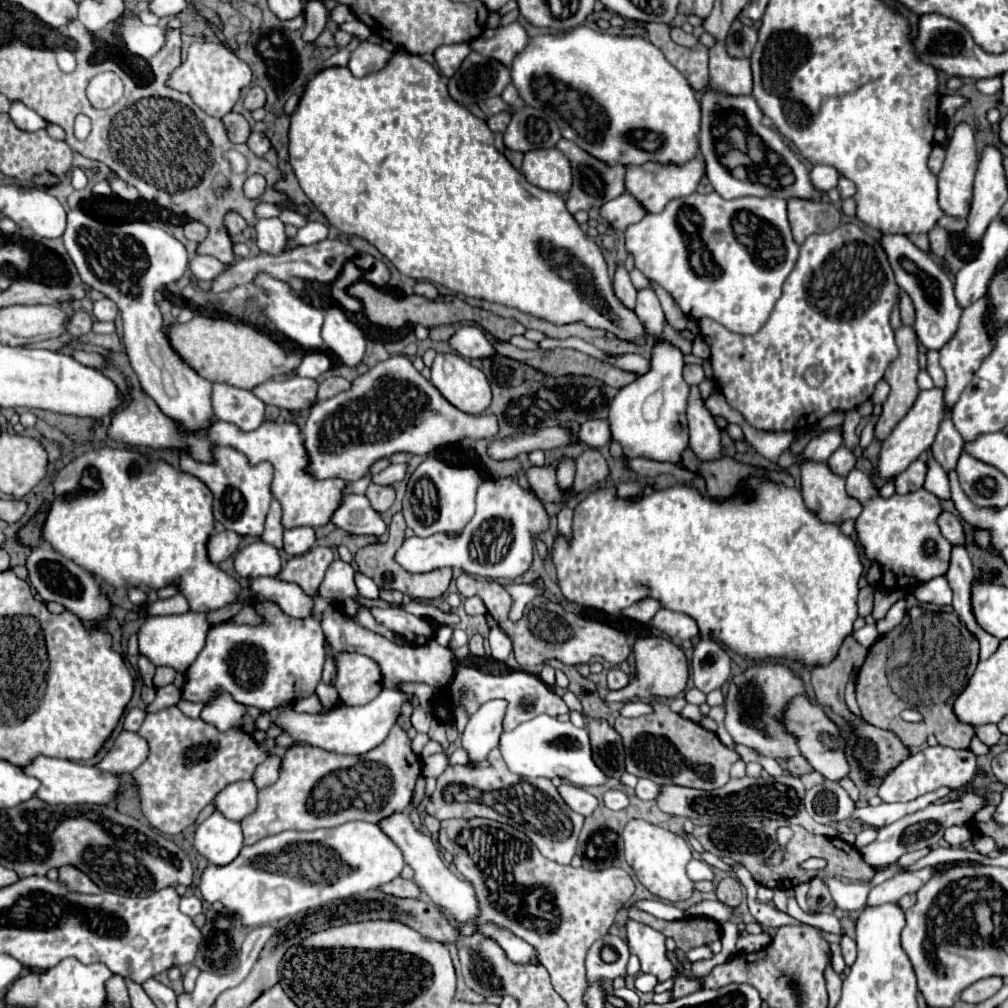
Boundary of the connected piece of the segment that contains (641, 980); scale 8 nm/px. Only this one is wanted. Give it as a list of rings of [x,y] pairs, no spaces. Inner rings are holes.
[[[639,974],[635,978],[635,990],[637,992],[653,992],[655,986],[657,986],[657,978],[653,974]]]

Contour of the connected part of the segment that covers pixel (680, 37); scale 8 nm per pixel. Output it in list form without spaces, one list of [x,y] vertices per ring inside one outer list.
[[[671,28],[671,38],[673,38],[679,46],[685,46],[685,48],[691,48],[691,46],[697,46],[697,44],[699,44],[699,40],[697,40],[693,34],[683,32],[681,28]]]

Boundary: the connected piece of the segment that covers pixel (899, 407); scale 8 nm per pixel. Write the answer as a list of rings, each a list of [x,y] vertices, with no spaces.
[[[901,326],[895,332],[895,340],[897,340],[897,346],[899,346],[899,356],[895,358],[895,362],[891,362],[891,366],[885,372],[885,380],[891,386],[891,394],[889,394],[887,402],[883,404],[883,414],[879,416],[879,420],[875,424],[875,438],[879,442],[883,442],[883,438],[887,438],[887,434],[891,434],[891,430],[903,420],[907,410],[915,404],[917,394],[921,392],[919,386],[917,386],[919,362],[917,362],[917,336],[915,336],[915,330],[911,326]]]

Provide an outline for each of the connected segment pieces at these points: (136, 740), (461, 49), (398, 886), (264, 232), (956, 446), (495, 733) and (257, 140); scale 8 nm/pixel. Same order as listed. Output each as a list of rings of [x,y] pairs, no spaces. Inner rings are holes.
[[[123,730],[115,740],[113,750],[97,764],[97,768],[113,774],[127,774],[137,770],[147,760],[147,754],[149,754],[147,740],[137,732]]]
[[[445,44],[445,46],[439,46],[433,54],[435,54],[435,62],[441,70],[443,76],[453,76],[455,70],[461,66],[463,58],[471,52],[471,46],[469,44]]]
[[[395,878],[389,884],[381,886],[379,890],[393,894],[393,896],[399,896],[399,898],[419,898],[421,896],[419,886],[415,886],[413,880],[403,880],[403,878]]]
[[[261,218],[255,228],[257,228],[257,246],[261,252],[275,256],[287,250],[285,224],[279,218]]]
[[[949,416],[941,422],[941,430],[939,430],[931,450],[933,450],[933,458],[937,460],[937,464],[941,464],[941,468],[947,474],[951,470],[955,470],[955,464],[957,464],[961,452],[963,452],[963,438],[955,430],[955,426],[953,426]]]
[[[495,698],[479,706],[479,710],[471,716],[461,736],[461,742],[473,760],[485,760],[485,756],[497,746],[503,732],[505,712],[507,712],[507,702]]]
[[[251,132],[249,140],[247,140],[247,146],[249,146],[251,152],[257,154],[257,156],[265,156],[265,152],[271,148],[269,140],[267,140],[265,134],[261,134],[261,132]]]

